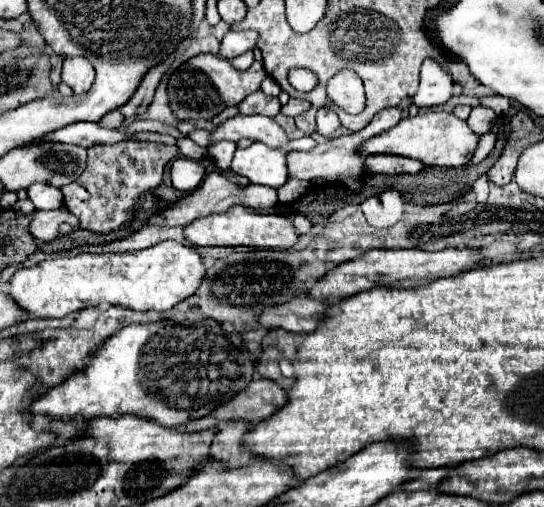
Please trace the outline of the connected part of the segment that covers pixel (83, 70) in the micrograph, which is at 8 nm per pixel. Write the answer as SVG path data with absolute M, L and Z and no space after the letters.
M69 57L63 61L61 69L61 81L69 85L77 95L87 93L93 85L95 69L85 57Z

